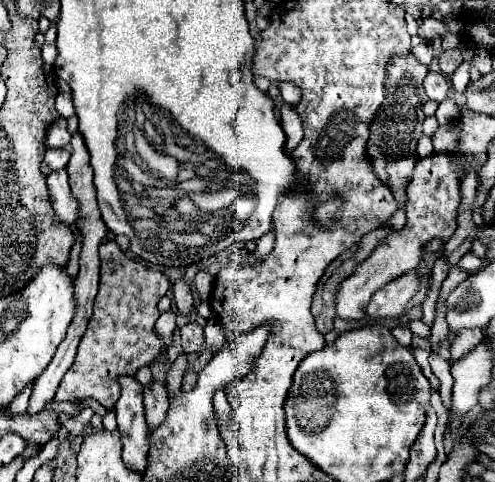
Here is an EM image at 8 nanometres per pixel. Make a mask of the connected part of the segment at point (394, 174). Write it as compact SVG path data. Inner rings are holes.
M413 53L407 55L393 55L389 65L387 65L387 77L385 77L385 101L379 107L373 123L369 125L371 129L371 139L367 143L367 157L371 159L375 173L379 181L383 181L391 191L397 201L397 207L405 207L407 195L405 187L411 181L411 171L413 165L417 163L417 141L423 135L421 123L425 119L423 115L423 103L429 101L423 89L423 79L427 75L427 67L421 65Z

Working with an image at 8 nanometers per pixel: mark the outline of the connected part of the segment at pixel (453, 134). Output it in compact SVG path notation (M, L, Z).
M457 121L445 125L445 127L439 127L437 133L433 135L433 147L435 151L453 151L457 147L457 141L459 141L459 135L461 135L461 127Z

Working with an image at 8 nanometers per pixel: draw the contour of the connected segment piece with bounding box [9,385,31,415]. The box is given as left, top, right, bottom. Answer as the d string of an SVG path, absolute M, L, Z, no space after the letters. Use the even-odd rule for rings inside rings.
M29 385L23 393L19 393L19 395L13 399L13 403L11 403L11 409L9 409L9 411L13 411L13 415L23 415L23 413L25 413L25 409L27 409L29 395L31 395L31 385Z

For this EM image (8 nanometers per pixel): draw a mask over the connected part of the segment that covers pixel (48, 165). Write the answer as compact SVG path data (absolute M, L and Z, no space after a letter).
M47 149L45 159L41 163L41 173L49 175L51 171L59 171L69 163L69 151L67 149Z

